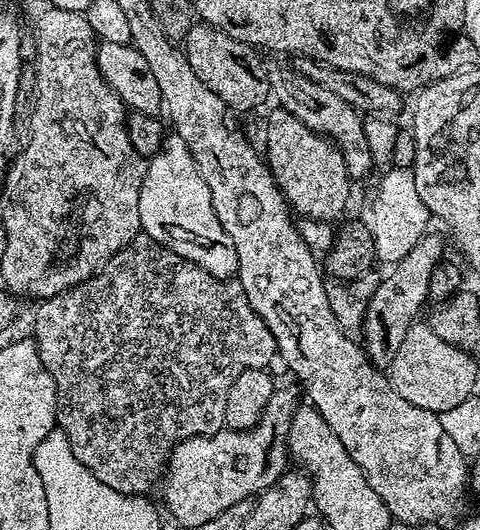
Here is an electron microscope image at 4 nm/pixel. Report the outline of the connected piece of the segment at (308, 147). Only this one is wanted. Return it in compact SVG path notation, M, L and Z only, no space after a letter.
M273 108L265 118L263 157L269 163L281 195L298 215L311 217L316 222L333 222L342 217L340 214L349 202L351 179L341 151L328 138L307 128L303 120L295 120L291 112Z

